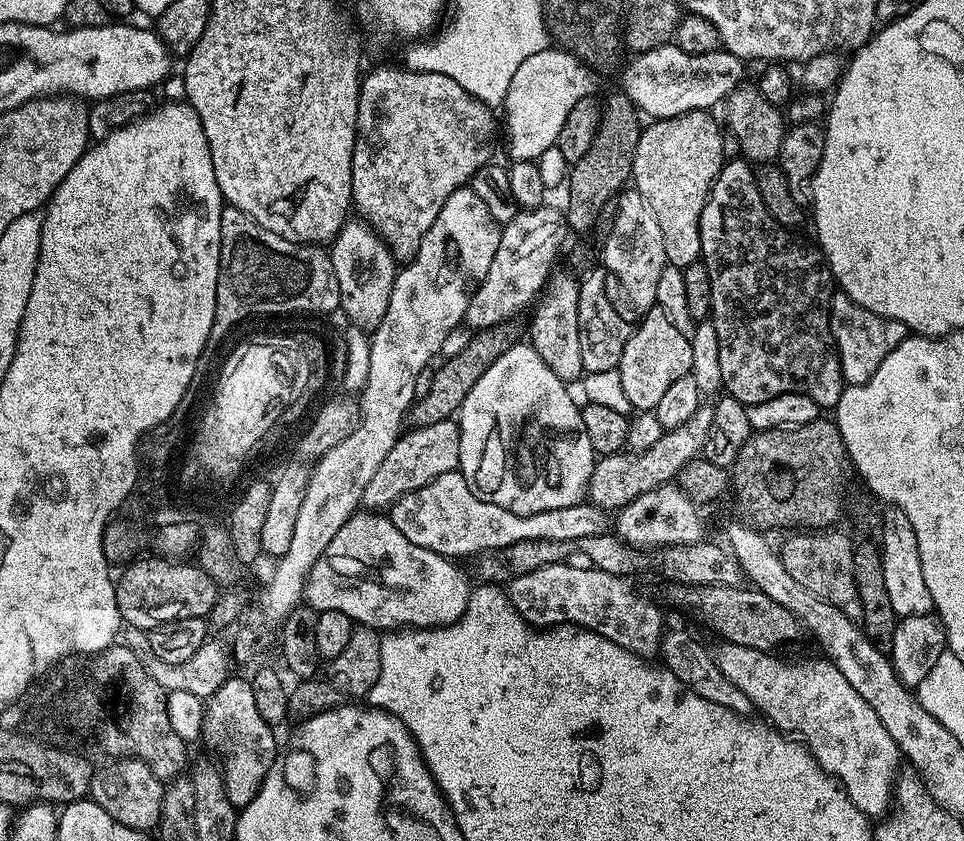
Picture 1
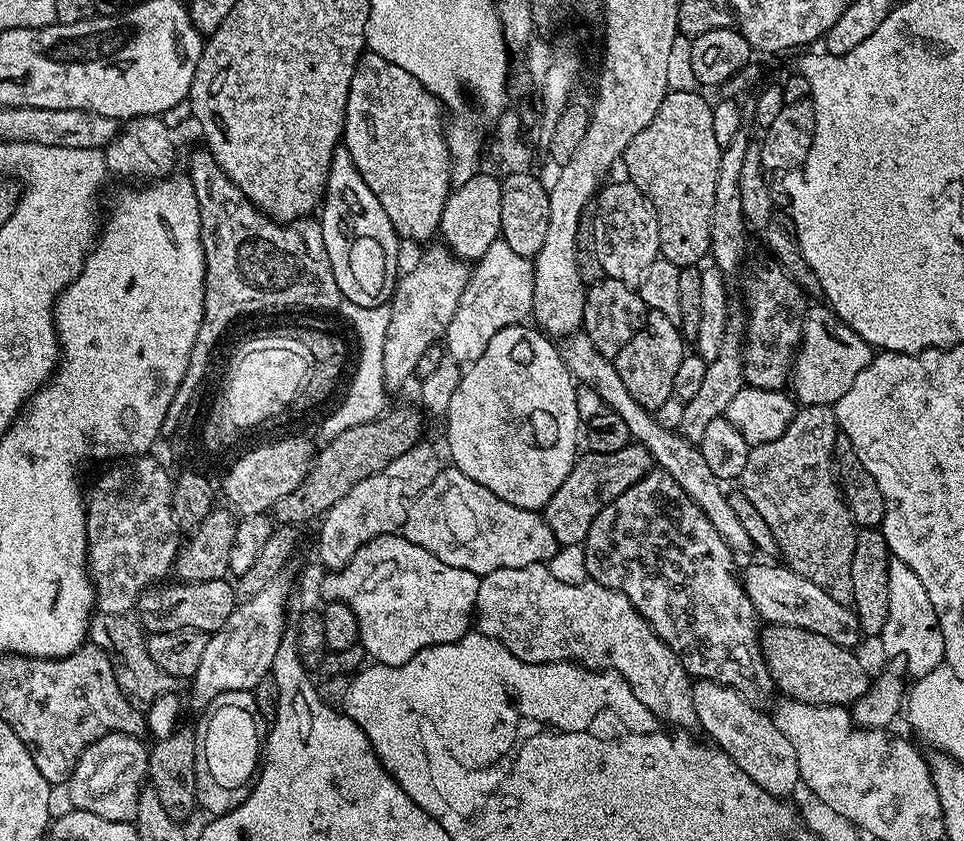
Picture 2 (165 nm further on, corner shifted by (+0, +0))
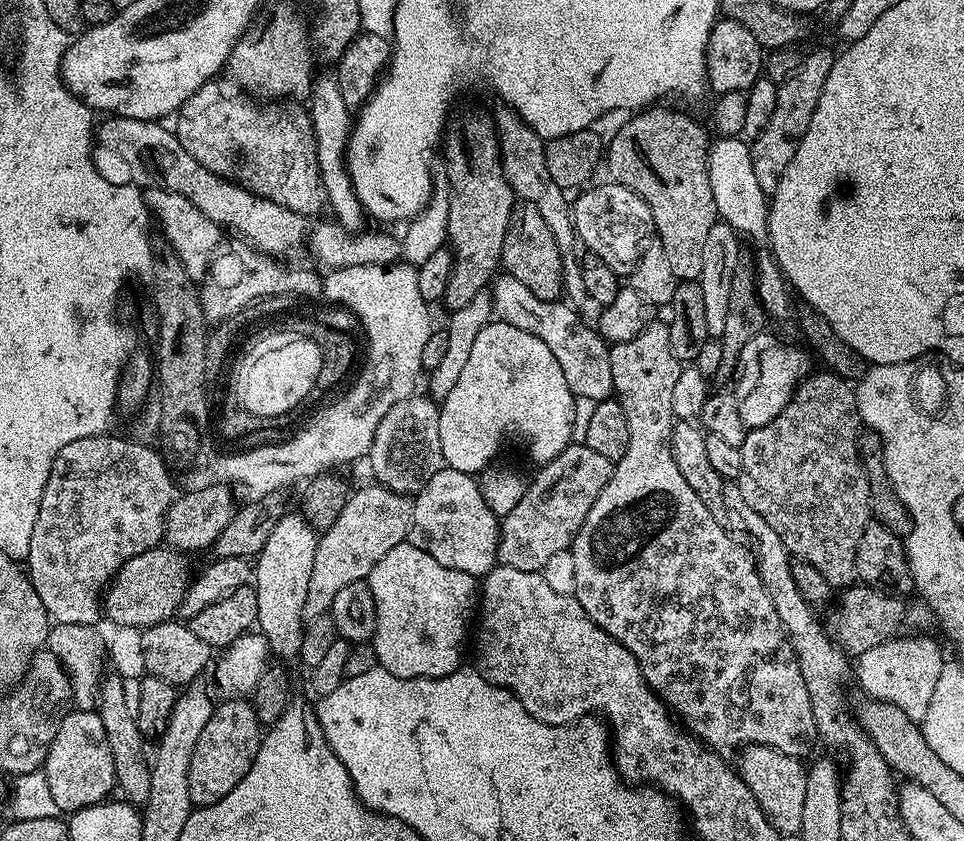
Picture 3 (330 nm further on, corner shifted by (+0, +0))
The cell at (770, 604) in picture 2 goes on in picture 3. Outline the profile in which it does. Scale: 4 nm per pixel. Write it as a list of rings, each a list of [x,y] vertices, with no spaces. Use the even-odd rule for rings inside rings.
[[[849,586],[839,593],[838,599],[829,607],[826,631],[838,647],[849,657],[859,658],[866,650],[882,646],[882,642],[894,640],[905,630],[924,630],[930,621],[930,609],[923,602],[907,604],[907,599],[896,594],[878,592],[867,586]]]

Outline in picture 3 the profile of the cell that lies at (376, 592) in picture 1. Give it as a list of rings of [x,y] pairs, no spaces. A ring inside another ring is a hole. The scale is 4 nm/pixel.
[[[407,542],[394,546],[382,557],[382,562],[370,570],[367,578],[370,594],[374,594],[376,607],[376,635],[371,643],[376,647],[376,662],[403,680],[436,680],[439,676],[449,676],[461,667],[460,655],[464,652],[464,639],[469,639],[468,615],[473,615],[474,601],[478,596],[477,577],[462,570],[450,570],[418,550],[418,546]]]

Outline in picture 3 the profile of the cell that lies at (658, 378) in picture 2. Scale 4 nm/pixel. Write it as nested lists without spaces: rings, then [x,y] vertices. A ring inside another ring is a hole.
[[[649,322],[646,327],[637,334],[637,336],[630,338],[630,342],[618,342],[617,344],[611,345],[608,350],[608,357],[610,358],[610,374],[612,375],[612,391],[614,393],[614,398],[622,406],[622,410],[626,414],[626,426],[630,430],[630,442],[626,446],[626,454],[624,457],[615,461],[610,482],[604,487],[602,494],[598,494],[594,506],[590,506],[590,514],[586,514],[586,522],[582,522],[578,534],[572,540],[570,551],[574,558],[575,598],[582,606],[582,610],[586,610],[586,614],[598,625],[599,628],[606,630],[606,634],[613,636],[619,644],[626,646],[626,650],[630,650],[630,654],[634,654],[634,658],[640,664],[642,674],[646,678],[648,685],[652,687],[652,691],[668,705],[669,709],[671,709],[677,717],[679,717],[678,715],[681,716],[679,719],[682,721],[683,727],[687,729],[691,735],[695,736],[701,744],[711,749],[711,751],[717,754],[727,754],[726,752],[732,751],[735,753],[737,750],[743,749],[749,744],[761,744],[762,746],[768,746],[774,750],[778,750],[787,756],[804,758],[804,755],[811,750],[812,743],[817,743],[818,740],[816,723],[814,722],[814,710],[810,706],[810,694],[806,694],[806,682],[802,682],[802,670],[798,670],[796,656],[792,653],[792,647],[790,646],[787,636],[784,635],[783,626],[780,625],[778,610],[774,610],[774,602],[770,602],[770,594],[766,594],[766,590],[762,586],[762,578],[756,572],[756,561],[752,559],[752,553],[749,552],[747,547],[741,544],[740,541],[732,539],[726,530],[722,530],[722,526],[718,526],[718,522],[714,522],[714,514],[710,514],[710,510],[706,510],[702,498],[698,498],[698,494],[694,494],[693,488],[690,487],[690,482],[686,482],[686,478],[682,478],[682,470],[678,470],[678,462],[674,462],[674,454],[672,453],[672,425],[674,423],[674,417],[672,414],[672,411],[674,410],[673,391],[675,384],[678,382],[678,374],[682,367],[682,361],[680,361],[674,354],[674,350],[670,350],[670,334],[668,333],[667,323],[656,323],[657,322]]]

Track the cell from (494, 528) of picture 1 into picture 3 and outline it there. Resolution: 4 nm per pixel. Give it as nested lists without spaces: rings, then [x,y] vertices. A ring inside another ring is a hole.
[[[443,466],[424,484],[421,492],[415,493],[412,506],[412,525],[408,531],[407,543],[418,546],[418,550],[426,550],[430,558],[442,562],[450,570],[462,570],[466,574],[483,578],[497,567],[496,547],[500,544],[501,521],[492,513],[490,506],[482,498],[482,490],[475,475]]]

